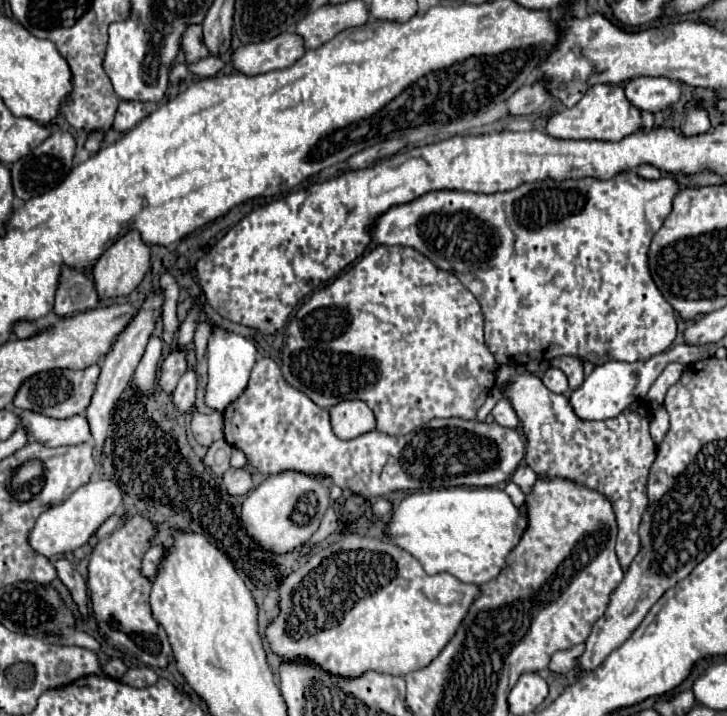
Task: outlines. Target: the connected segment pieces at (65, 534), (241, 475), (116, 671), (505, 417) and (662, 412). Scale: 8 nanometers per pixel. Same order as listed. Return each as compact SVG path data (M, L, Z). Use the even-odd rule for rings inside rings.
M91 480L89 484L81 486L77 492L73 492L63 504L51 506L47 512L39 516L35 526L29 532L27 542L31 544L31 550L41 556L59 556L59 554L71 554L77 548L81 548L93 532L121 506L121 490L111 480Z
M229 468L223 474L223 484L231 496L245 496L253 488L251 474L247 470L235 470L235 468Z
M113 658L113 660L109 660L107 664L103 664L103 666L101 666L101 670L105 672L105 676L121 678L121 676L127 672L127 666L125 666L119 658Z
M501 398L495 404L495 408L491 410L491 414L493 414L495 422L501 424L501 426L505 426L505 428L517 428L517 424L519 424L519 418L517 418L515 410L511 408L511 404L505 398Z
M661 406L661 408L655 412L655 420L653 420L653 424L651 424L651 436L653 436L653 440L655 440L657 444L661 444L661 440L663 440L665 434L667 434L667 430L669 430L669 414L667 414L667 410Z

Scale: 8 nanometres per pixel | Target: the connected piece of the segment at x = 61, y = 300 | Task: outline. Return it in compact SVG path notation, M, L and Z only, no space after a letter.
M63 268L61 284L55 296L55 316L67 316L79 310L89 310L97 306L97 292L93 282L77 270Z

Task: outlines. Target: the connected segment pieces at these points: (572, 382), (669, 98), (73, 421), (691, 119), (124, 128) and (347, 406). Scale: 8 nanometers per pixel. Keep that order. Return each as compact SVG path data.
M559 356L551 361L551 365L565 372L569 380L569 390L575 390L583 382L583 361L574 356Z
M633 78L625 86L629 102L647 112L665 112L681 96L681 84L669 78Z
M21 412L23 424L29 422L29 434L45 446L75 446L91 440L91 428L87 428L85 414L55 420L35 412Z
M687 108L685 110L685 118L681 124L683 136L699 136L699 134L707 134L709 130L711 130L711 122L703 108Z
M121 100L117 114L115 114L113 128L117 132L129 132L145 116L147 116L147 106L143 102L123 102Z
M363 400L339 402L329 410L329 414L333 432L341 440L353 440L375 430L375 416Z

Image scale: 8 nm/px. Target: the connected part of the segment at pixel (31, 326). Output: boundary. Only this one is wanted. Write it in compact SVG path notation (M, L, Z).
M17 322L15 324L15 336L17 338L29 338L37 332L37 326L35 322Z

